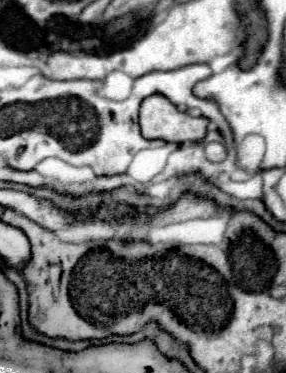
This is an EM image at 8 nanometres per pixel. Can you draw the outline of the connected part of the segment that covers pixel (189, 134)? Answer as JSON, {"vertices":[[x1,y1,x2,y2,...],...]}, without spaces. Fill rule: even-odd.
{"vertices":[[151,95,139,109,141,135,169,143,201,143,207,135,209,119,191,117,179,111,167,97]]}

